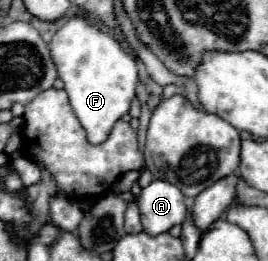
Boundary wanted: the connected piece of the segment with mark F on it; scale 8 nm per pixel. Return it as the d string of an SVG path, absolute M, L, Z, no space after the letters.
M85 16L71 18L49 42L53 62L57 64L57 76L65 84L71 108L87 132L91 144L107 140L113 124L121 120L135 98L139 82L137 60L121 48L121 44L103 28L91 26Z

